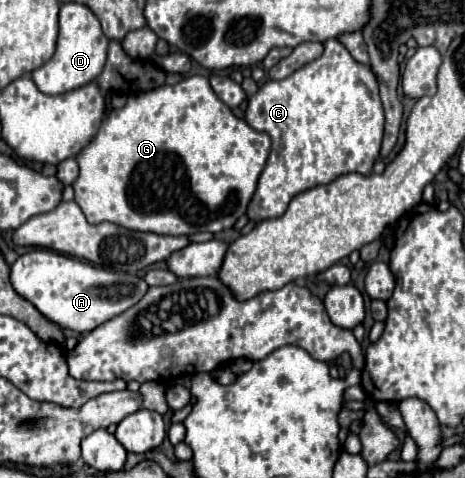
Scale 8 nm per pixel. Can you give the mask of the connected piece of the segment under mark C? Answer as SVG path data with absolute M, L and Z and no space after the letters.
M337 38L325 42L325 52L321 58L299 68L285 80L271 80L263 84L257 94L249 98L245 120L253 130L261 130L271 136L271 152L247 208L249 220L255 222L281 216L293 196L319 184L329 184L339 176L353 172L365 176L371 174L383 138L383 108L377 78L369 66L355 62L349 50Z

